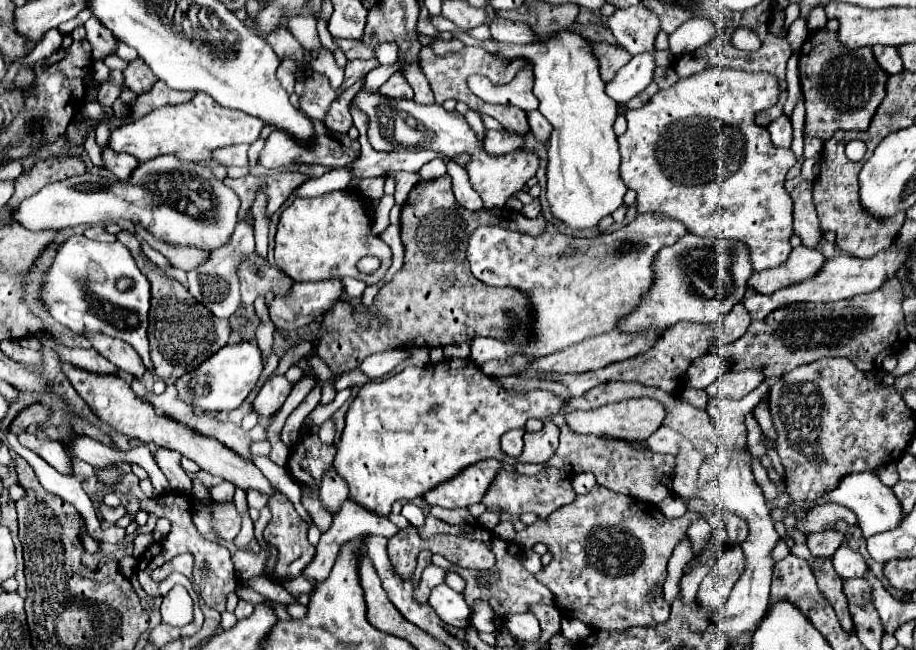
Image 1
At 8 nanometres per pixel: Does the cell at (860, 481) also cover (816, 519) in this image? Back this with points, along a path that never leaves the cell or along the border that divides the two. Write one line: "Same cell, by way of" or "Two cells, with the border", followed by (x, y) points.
Two cells, with the border (815, 504), (837, 503), (841, 506), (846, 506), (855, 514), (857, 525)

